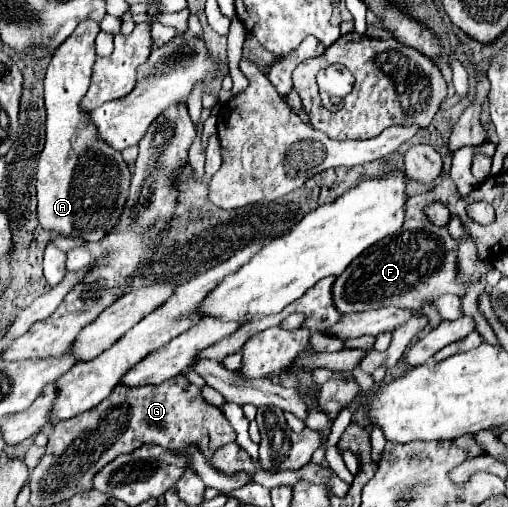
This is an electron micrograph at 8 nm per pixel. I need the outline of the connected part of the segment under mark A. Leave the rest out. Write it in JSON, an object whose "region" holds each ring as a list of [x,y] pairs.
{"region":[[[95,20],[81,22],[51,58],[45,74],[47,140],[37,164],[37,216],[41,226],[87,242],[99,242],[117,224],[131,180],[121,152],[97,138],[97,128],[89,120],[89,114],[81,110],[81,100],[91,80],[97,32],[99,24]]]}

